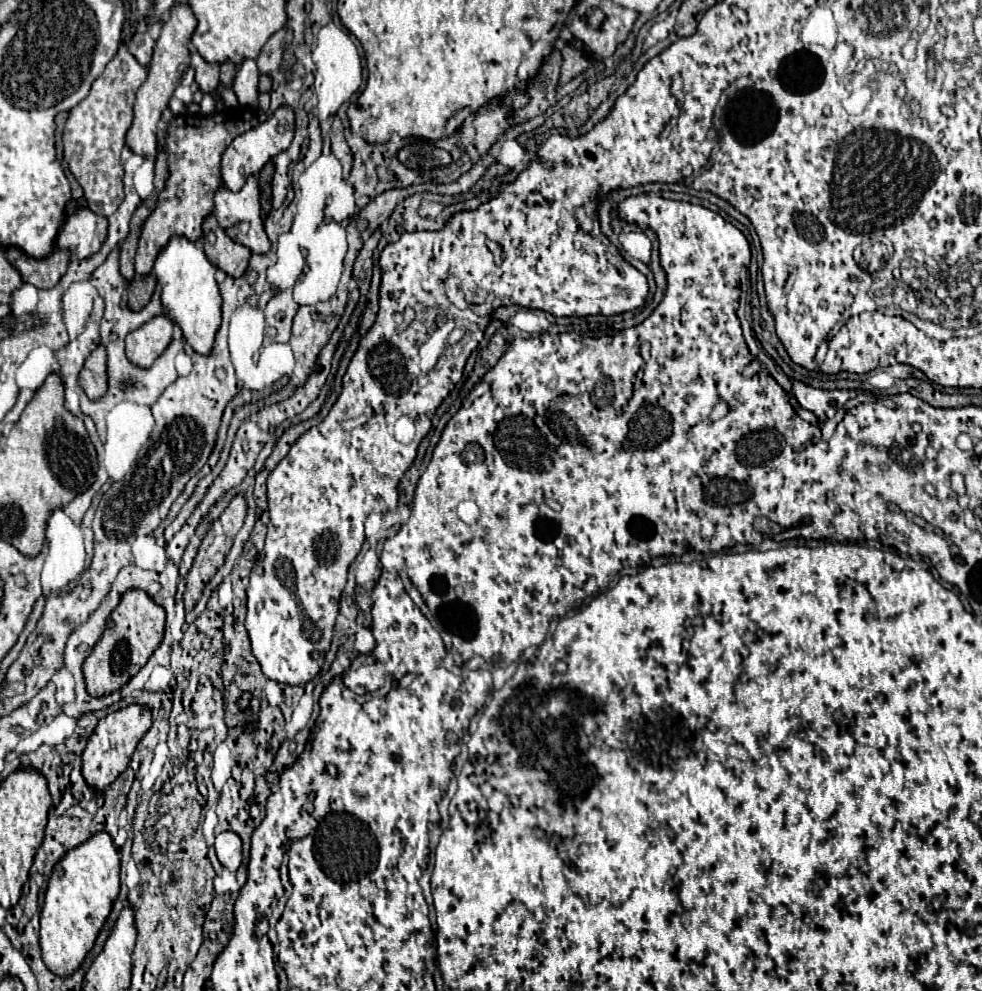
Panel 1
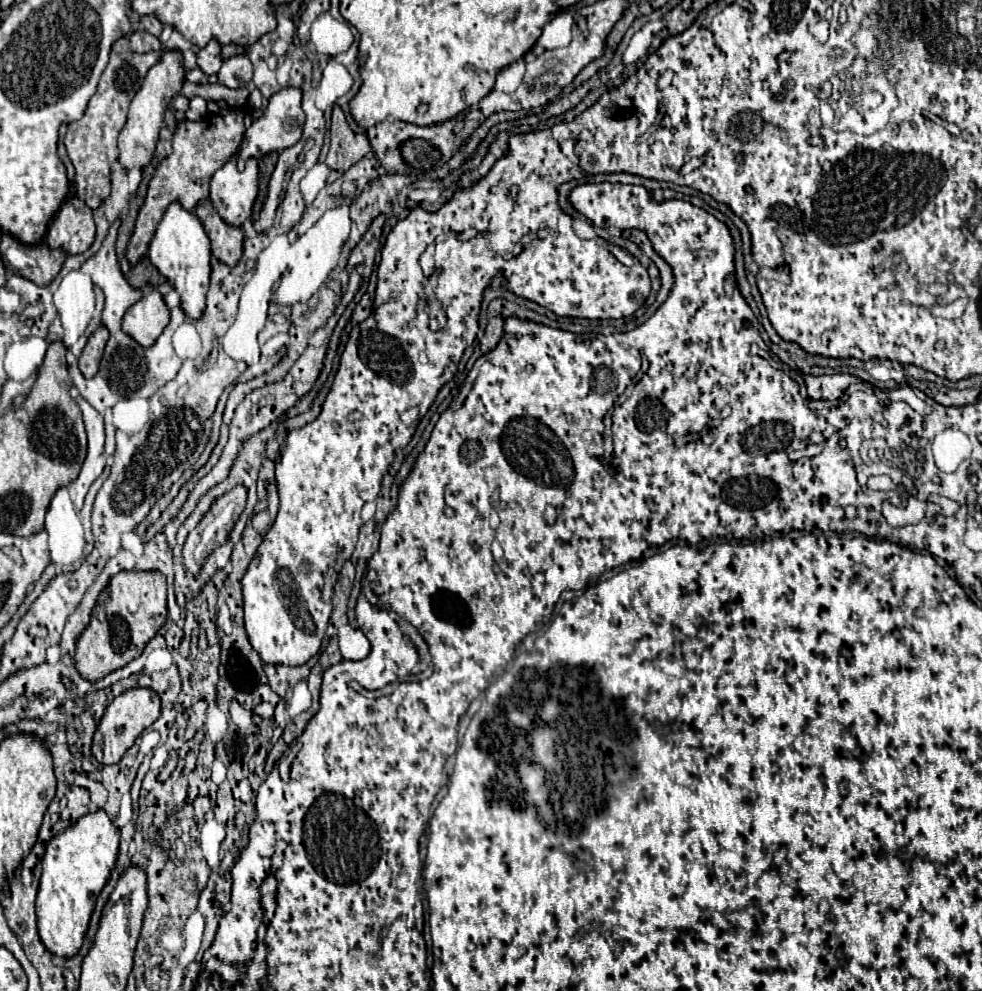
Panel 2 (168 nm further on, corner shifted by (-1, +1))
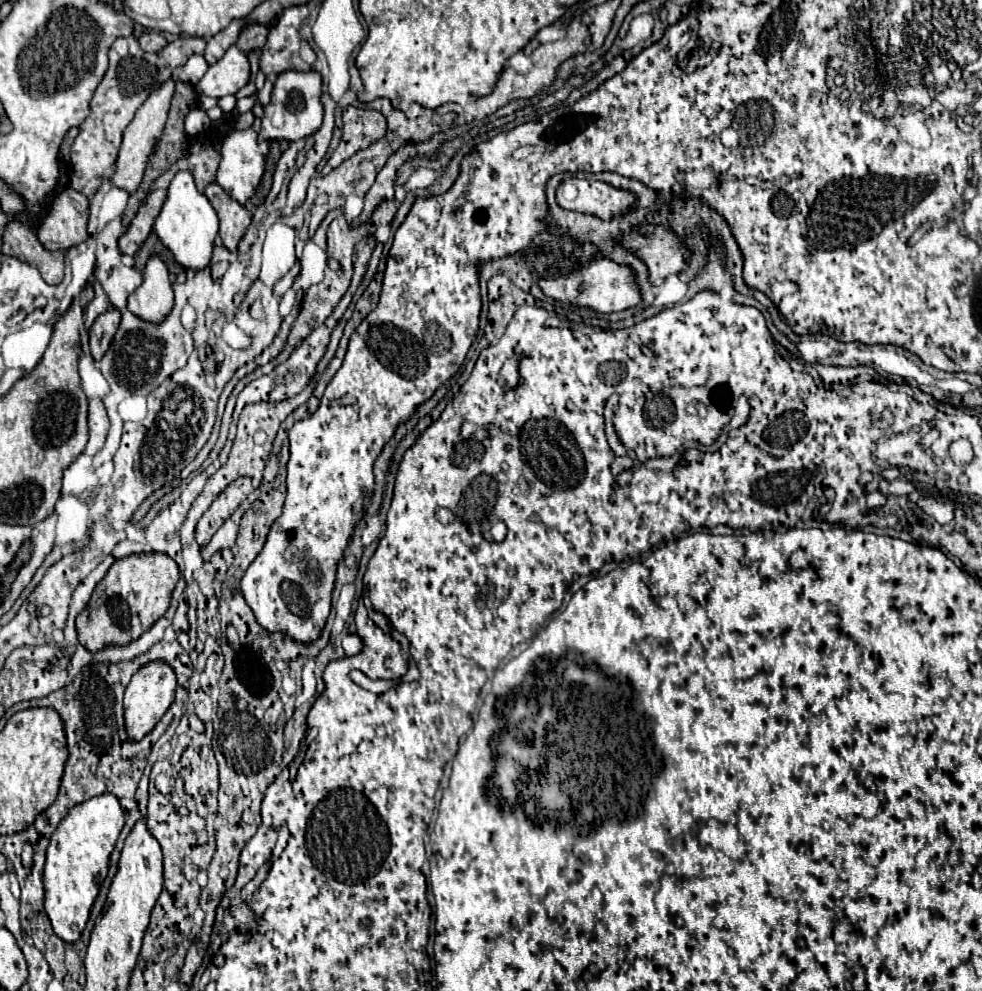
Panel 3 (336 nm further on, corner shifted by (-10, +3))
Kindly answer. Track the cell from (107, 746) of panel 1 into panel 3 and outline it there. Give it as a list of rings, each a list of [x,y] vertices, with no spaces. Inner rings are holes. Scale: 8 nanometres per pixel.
[[[161,659],[143,665],[133,675],[133,679],[125,689],[125,727],[131,739],[135,741],[143,739],[159,723],[159,719],[165,715],[165,711],[175,699],[175,687],[177,687],[177,677],[173,669]]]

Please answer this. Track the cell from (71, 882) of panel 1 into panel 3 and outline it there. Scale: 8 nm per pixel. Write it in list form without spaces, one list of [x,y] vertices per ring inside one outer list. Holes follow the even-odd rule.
[[[101,793],[85,803],[77,803],[61,819],[49,839],[45,863],[45,911],[51,919],[53,931],[67,943],[81,937],[89,911],[99,893],[99,885],[107,877],[109,855],[125,825],[125,811],[113,793]]]

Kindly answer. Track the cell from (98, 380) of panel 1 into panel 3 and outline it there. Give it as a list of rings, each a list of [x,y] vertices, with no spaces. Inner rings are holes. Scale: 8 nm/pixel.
[[[111,307],[111,311],[101,313],[101,315],[95,319],[93,327],[89,329],[91,353],[93,353],[95,361],[99,361],[99,359],[105,355],[105,351],[109,349],[111,339],[113,339],[113,335],[115,335],[117,327],[119,327],[119,319],[121,319],[121,313],[119,313],[115,307]]]

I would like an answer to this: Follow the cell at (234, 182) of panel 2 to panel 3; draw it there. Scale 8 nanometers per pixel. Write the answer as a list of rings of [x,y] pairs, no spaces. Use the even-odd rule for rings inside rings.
[[[253,127],[233,131],[233,133],[225,135],[223,141],[221,141],[221,163],[219,163],[215,181],[241,205],[245,205],[251,199],[251,195],[255,193],[255,189],[261,181],[265,155],[267,155],[267,145],[269,145],[267,141],[259,141],[259,135]]]

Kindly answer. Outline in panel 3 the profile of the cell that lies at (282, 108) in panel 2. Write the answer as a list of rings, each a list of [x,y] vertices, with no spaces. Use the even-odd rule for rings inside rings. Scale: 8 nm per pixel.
[[[283,71],[275,83],[269,105],[265,105],[265,115],[261,123],[261,139],[273,141],[273,139],[287,139],[287,141],[299,141],[303,137],[313,135],[321,123],[323,123],[323,81],[317,71]]]

